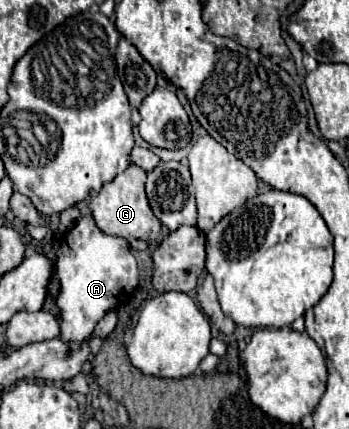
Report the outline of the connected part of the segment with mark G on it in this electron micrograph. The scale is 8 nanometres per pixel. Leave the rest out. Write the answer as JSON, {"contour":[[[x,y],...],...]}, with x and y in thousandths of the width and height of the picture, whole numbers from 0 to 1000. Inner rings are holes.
{"contour":[[[375,380],[347,408],[335,408],[324,422],[301,427],[289,445],[261,459],[255,487],[266,497],[266,510],[278,529],[330,552],[352,552],[364,562],[375,557],[410,557],[410,562],[450,562],[461,552],[461,520],[444,510],[427,469],[415,459],[415,413],[421,403],[404,389],[387,389]]]}

